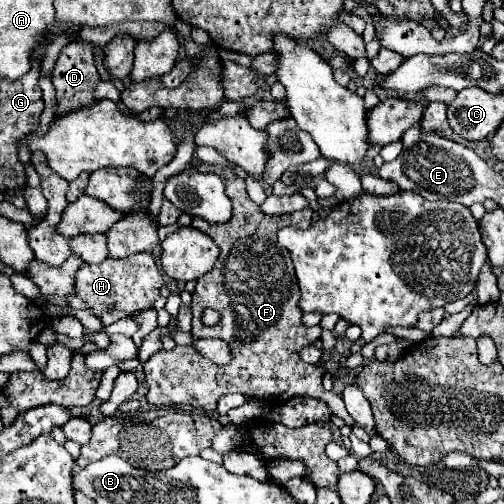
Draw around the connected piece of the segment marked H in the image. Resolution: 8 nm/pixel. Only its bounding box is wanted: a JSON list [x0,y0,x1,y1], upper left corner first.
[76,252,162,314]

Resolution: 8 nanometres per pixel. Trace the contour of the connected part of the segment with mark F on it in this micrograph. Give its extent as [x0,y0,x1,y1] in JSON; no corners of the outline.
[144,176,354,426]

